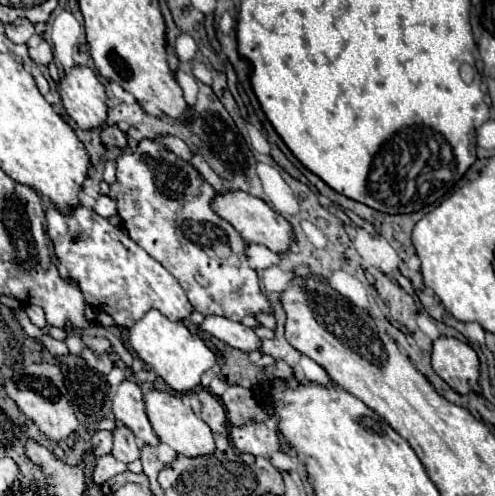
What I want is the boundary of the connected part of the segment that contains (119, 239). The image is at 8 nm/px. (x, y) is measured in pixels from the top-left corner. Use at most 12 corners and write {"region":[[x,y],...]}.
{"region":[[86,206],[46,208],[62,278],[130,328],[184,320],[178,280]]}

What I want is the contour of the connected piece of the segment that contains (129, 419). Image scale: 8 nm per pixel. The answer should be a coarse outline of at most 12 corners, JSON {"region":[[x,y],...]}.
{"region":[[134,380],[118,384],[115,419],[152,446],[158,438],[144,412]]}

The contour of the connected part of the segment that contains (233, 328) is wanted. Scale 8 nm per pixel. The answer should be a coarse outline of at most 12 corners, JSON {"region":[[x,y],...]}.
{"region":[[206,316],[198,328],[242,352],[260,338],[242,322]]}

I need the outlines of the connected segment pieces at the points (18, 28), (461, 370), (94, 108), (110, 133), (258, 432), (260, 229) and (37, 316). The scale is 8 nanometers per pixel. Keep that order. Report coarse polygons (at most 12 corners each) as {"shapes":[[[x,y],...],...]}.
{"shapes":[[[28,18],[6,24],[6,36],[16,44],[26,44],[34,36]],[[458,338],[432,342],[432,368],[458,394],[478,384],[478,356]],[[74,66],[58,82],[80,128],[104,124],[106,92],[94,70]],[[108,124],[100,130],[106,146],[126,146],[126,136]],[[266,422],[230,426],[240,452],[268,458],[280,448]],[[242,190],[216,192],[212,210],[246,242],[272,252],[294,244],[292,226]],[[40,306],[24,308],[32,324],[38,328],[46,326],[44,310]]]}

